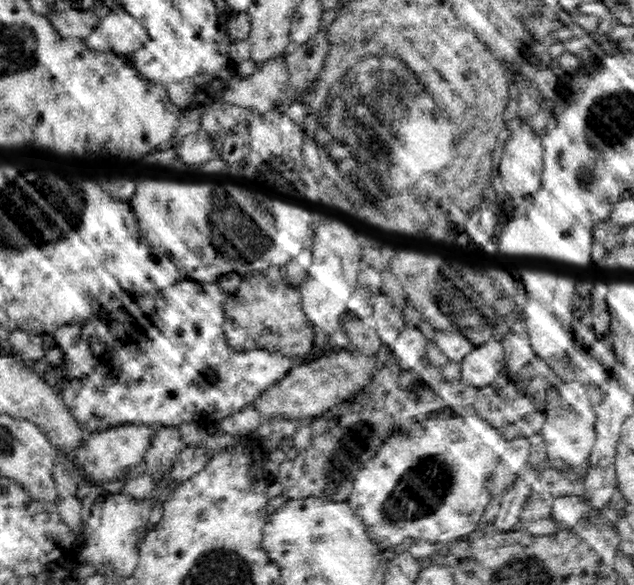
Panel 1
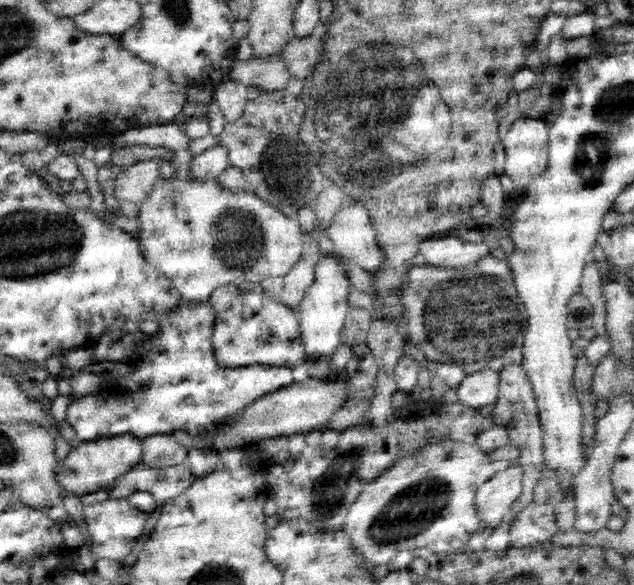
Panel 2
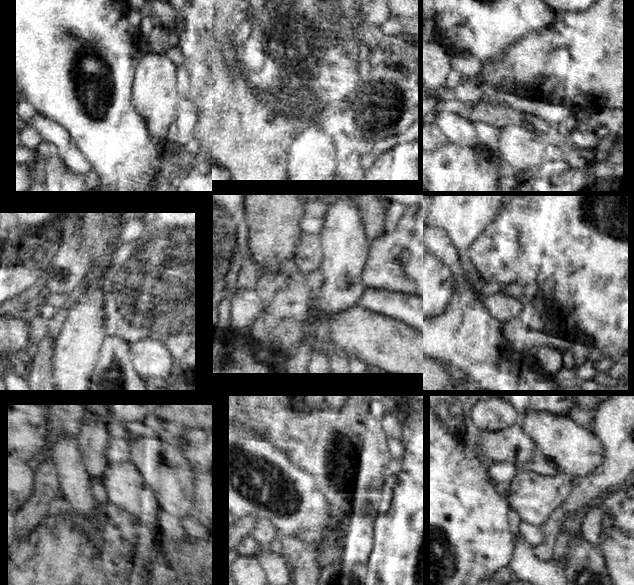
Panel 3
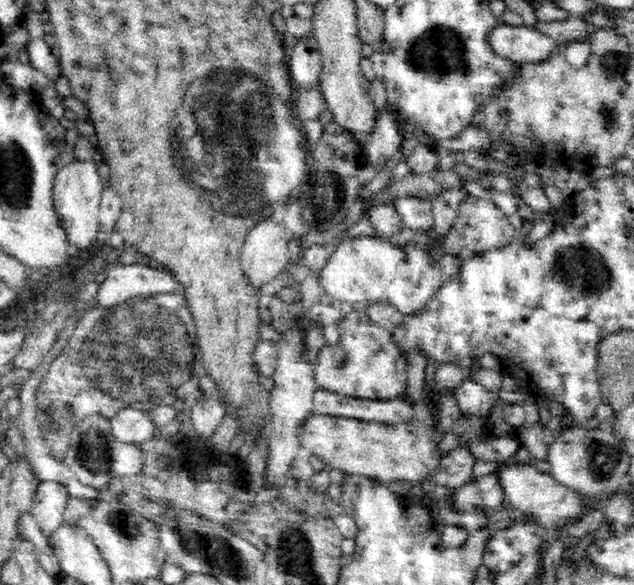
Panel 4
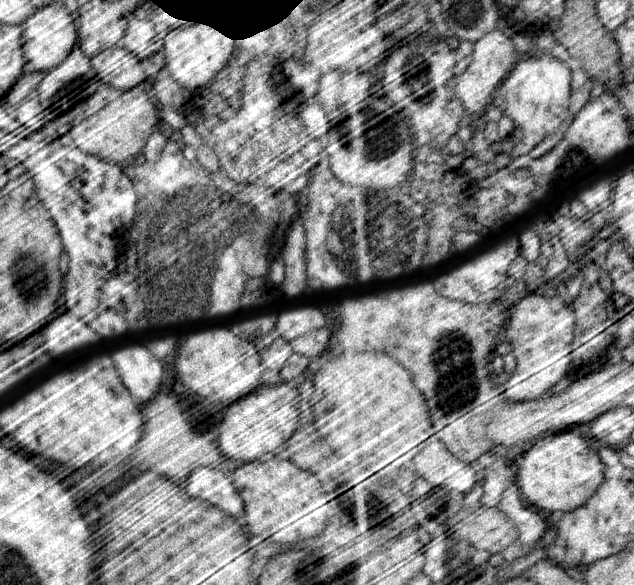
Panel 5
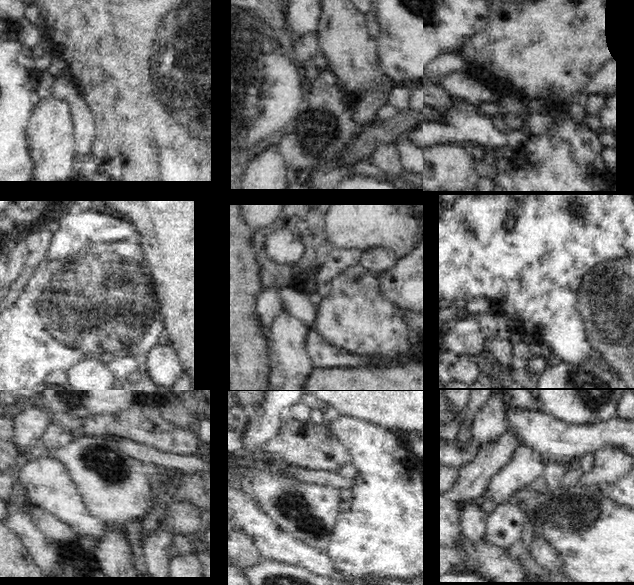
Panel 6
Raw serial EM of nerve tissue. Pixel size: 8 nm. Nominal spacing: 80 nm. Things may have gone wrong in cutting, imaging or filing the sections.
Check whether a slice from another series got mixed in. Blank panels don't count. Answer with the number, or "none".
5

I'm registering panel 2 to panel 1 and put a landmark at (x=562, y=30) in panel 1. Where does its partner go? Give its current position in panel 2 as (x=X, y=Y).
(x=565, y=15)

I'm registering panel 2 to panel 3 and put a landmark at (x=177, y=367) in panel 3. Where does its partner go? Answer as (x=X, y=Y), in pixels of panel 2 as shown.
(x=452, y=401)

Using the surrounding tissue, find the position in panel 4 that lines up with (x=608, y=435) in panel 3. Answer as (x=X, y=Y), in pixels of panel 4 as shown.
(x=568, y=479)

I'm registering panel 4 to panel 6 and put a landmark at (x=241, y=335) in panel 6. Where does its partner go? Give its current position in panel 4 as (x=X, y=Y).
(x=245, y=384)

